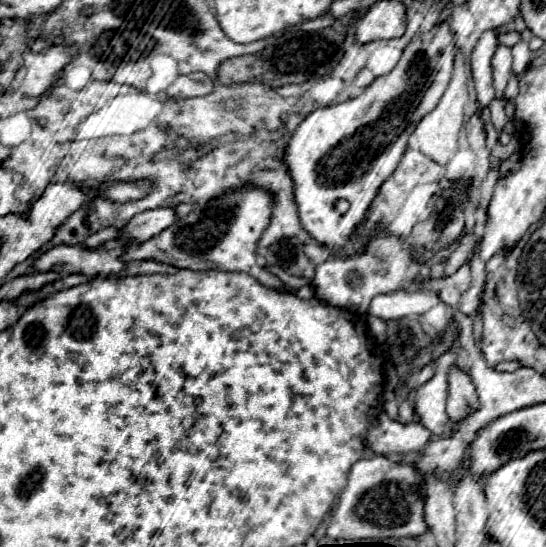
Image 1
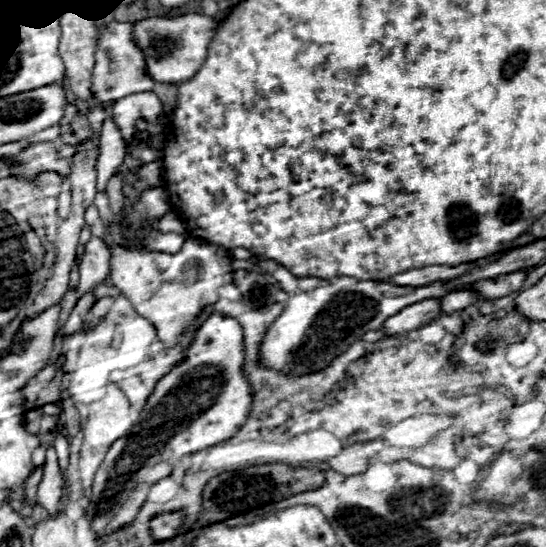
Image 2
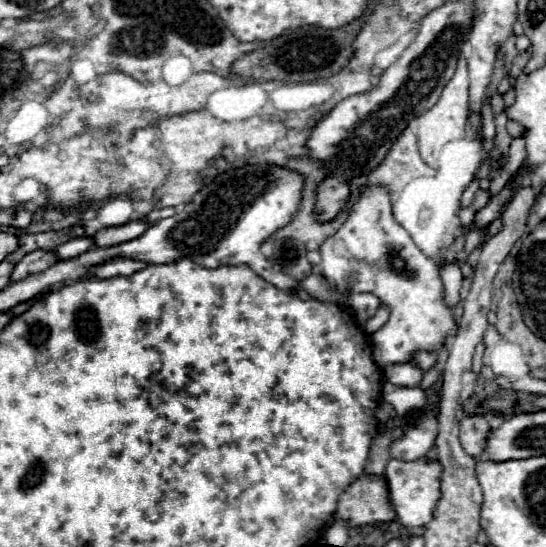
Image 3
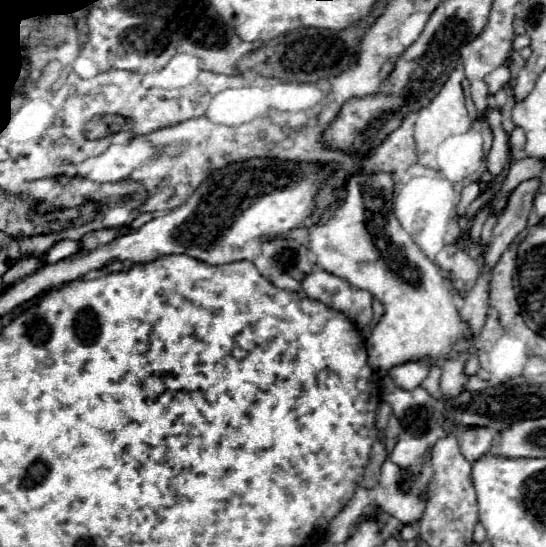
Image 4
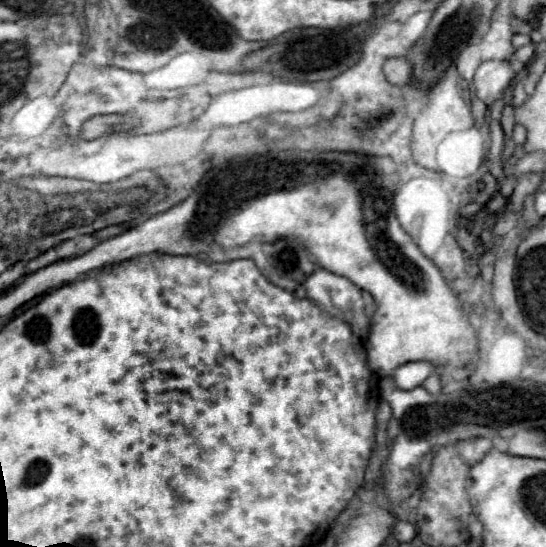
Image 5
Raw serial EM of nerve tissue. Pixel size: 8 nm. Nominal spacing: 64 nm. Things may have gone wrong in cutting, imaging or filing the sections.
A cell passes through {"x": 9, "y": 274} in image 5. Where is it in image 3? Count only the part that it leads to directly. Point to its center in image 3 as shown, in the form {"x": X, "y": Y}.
{"x": 35, "y": 263}

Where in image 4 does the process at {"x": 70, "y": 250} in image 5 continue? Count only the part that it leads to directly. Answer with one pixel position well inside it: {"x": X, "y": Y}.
{"x": 100, "y": 238}

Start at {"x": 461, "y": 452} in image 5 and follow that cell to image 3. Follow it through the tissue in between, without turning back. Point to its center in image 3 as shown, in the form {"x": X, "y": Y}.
{"x": 473, "y": 430}

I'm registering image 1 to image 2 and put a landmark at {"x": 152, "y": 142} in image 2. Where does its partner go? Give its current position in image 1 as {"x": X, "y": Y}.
{"x": 393, "y": 406}

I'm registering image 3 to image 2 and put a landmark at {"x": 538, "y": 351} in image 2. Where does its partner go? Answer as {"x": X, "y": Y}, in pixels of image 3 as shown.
{"x": 9, "y": 194}

